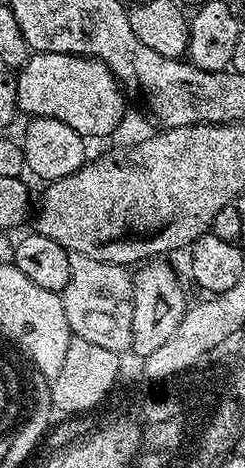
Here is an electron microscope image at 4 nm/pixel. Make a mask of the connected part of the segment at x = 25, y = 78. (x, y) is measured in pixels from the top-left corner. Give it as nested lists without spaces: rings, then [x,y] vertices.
[[[32,52],[23,61],[16,76],[16,106],[25,117],[45,116],[58,118],[58,122],[66,122],[70,130],[82,137],[108,136],[124,120],[124,96],[116,75],[99,60],[57,52]]]

